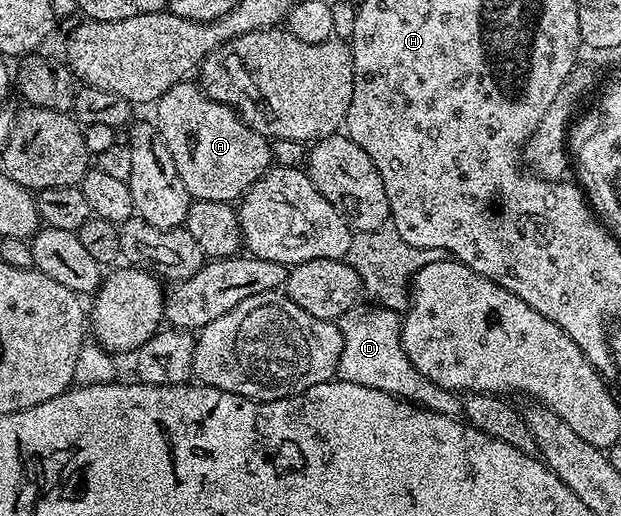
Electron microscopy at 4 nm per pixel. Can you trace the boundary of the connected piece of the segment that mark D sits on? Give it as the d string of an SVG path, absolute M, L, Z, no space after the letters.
M360 303L350 308L337 322L342 333L342 355L336 376L345 382L385 391L437 414L461 419L463 400L454 391L441 388L421 375L404 351L402 316L374 303Z

